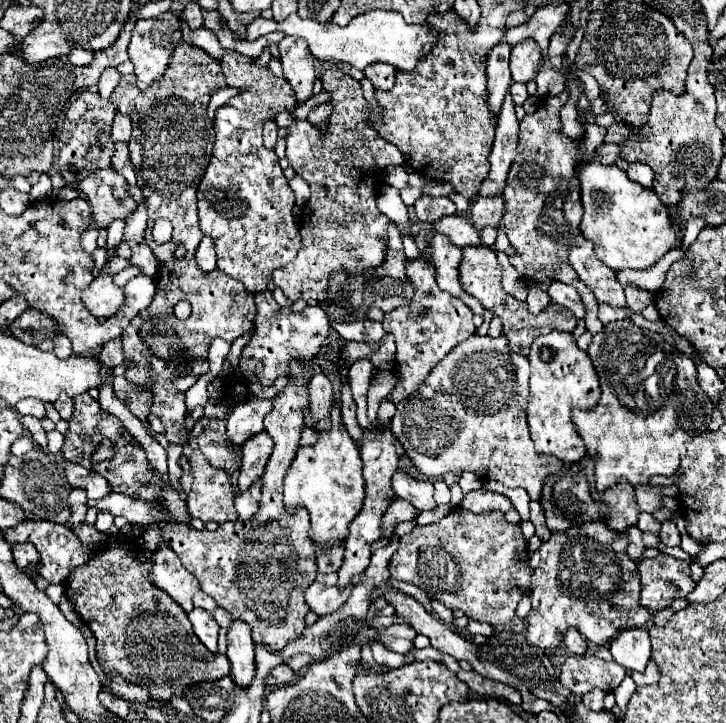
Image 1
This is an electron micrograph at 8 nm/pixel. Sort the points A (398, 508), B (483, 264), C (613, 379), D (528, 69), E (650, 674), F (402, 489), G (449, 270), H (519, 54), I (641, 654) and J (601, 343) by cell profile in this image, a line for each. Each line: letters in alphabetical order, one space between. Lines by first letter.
A
B
C J
D H
E
F
G
I

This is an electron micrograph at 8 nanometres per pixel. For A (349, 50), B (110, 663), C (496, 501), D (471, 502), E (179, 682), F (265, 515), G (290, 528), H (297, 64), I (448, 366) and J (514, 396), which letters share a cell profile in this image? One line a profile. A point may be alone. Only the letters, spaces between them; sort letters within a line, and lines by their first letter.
A
B E
C D
F G
H
I J

